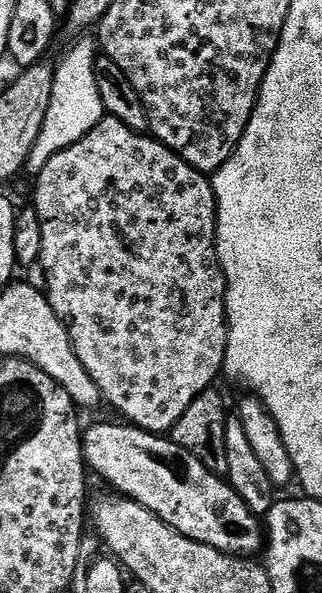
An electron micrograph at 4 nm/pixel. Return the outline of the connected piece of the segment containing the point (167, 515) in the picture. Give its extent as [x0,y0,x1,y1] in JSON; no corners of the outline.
[82,423,265,558]

